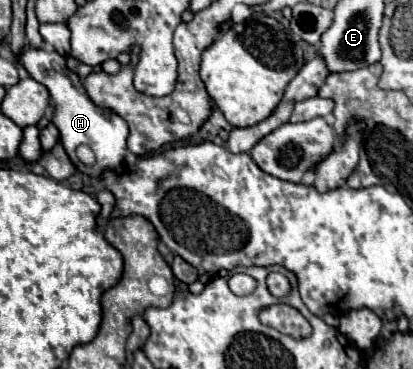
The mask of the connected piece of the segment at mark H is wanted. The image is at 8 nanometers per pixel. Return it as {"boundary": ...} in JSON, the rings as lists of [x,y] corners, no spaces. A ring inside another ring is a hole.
{"boundary":[[[28,48],[28,50],[24,50],[20,54],[20,64],[28,70],[28,74],[36,82],[40,82],[40,84],[44,84],[48,88],[48,92],[52,96],[52,104],[54,104],[52,122],[60,130],[60,142],[62,142],[66,154],[70,156],[70,160],[74,162],[74,166],[80,168],[82,172],[86,172],[88,176],[94,176],[94,178],[98,178],[106,170],[118,168],[122,164],[124,156],[126,156],[128,124],[118,114],[112,114],[110,110],[100,110],[98,106],[92,104],[92,100],[88,98],[88,94],[84,94],[80,78],[66,68],[64,56],[58,54],[58,52],[46,52],[46,50]],[[80,144],[86,144],[86,146],[90,146],[94,150],[96,164],[92,168],[78,166],[76,148]]]}

